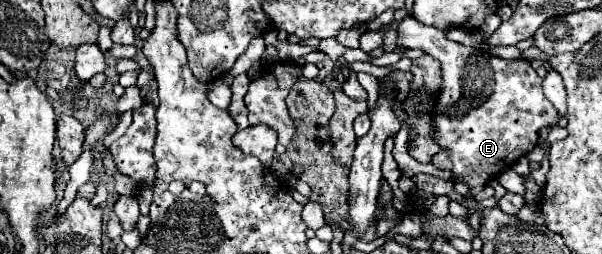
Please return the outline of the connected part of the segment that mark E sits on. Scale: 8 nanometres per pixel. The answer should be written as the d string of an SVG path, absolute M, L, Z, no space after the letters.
M404 17L400 23L396 23L396 33L398 33L398 45L410 49L412 47L422 49L442 63L444 83L436 95L436 103L432 111L432 133L430 133L432 141L440 145L440 151L432 157L432 165L438 169L452 171L450 177L452 183L466 183L470 189L468 197L482 191L490 179L510 169L520 157L528 155L538 145L538 133L542 127L556 125L558 111L544 97L542 77L534 71L534 67L528 61L524 59L506 61L478 47L466 47L454 43L446 37L444 31L436 27L424 27L414 17Z

